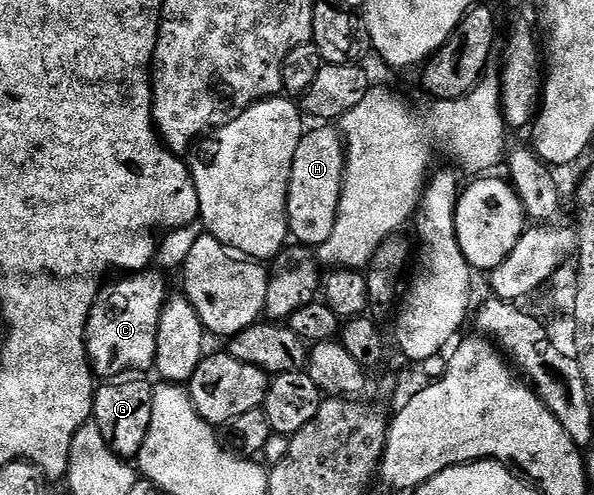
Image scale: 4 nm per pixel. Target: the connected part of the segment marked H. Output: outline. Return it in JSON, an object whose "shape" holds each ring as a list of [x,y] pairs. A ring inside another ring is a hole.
{"shape":[[[313,127],[301,136],[291,163],[291,183],[287,199],[289,236],[296,244],[316,247],[327,243],[339,215],[339,199],[345,186],[345,142],[333,127]]]}

